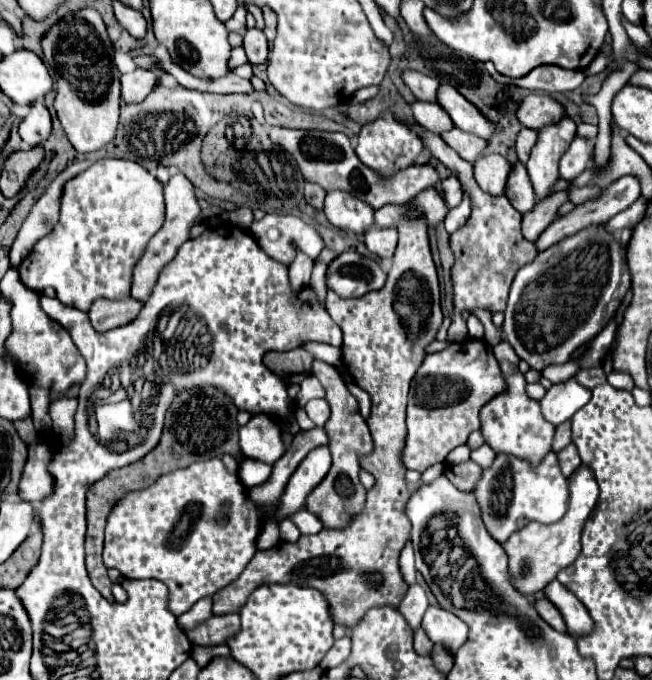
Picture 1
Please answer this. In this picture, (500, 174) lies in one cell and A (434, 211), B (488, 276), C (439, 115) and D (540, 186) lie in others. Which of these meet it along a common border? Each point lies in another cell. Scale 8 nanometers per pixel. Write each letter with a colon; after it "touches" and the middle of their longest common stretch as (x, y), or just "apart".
A: apart
B: touches (480, 187)
C: apart
D: apart

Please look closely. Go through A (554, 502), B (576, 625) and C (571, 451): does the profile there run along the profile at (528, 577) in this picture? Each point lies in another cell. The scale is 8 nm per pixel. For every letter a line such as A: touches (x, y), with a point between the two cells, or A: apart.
A: touches (549, 522)
B: touches (548, 583)
C: touches (574, 471)

